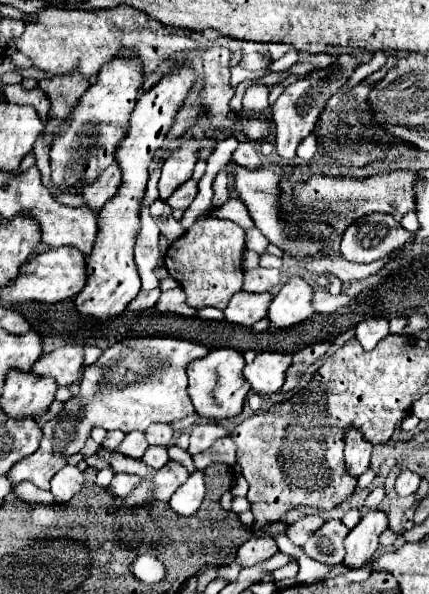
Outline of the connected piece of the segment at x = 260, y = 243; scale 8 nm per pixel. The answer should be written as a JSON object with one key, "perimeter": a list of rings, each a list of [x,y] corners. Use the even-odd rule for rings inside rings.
{"perimeter":[[[246,228],[244,232],[246,232],[246,248],[262,254],[264,248],[268,246],[268,238],[258,228]]]}

